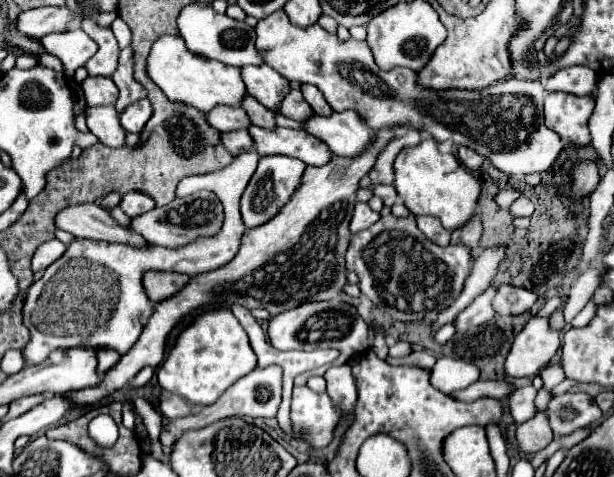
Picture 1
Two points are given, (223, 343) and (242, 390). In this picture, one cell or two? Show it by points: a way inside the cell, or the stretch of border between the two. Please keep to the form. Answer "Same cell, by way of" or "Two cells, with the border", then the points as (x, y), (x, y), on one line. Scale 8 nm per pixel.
Two cells, with the border (201, 407), (215, 403), (229, 387), (232, 387), (241, 377), (245, 377), (245, 375), (251, 373), (258, 366)

